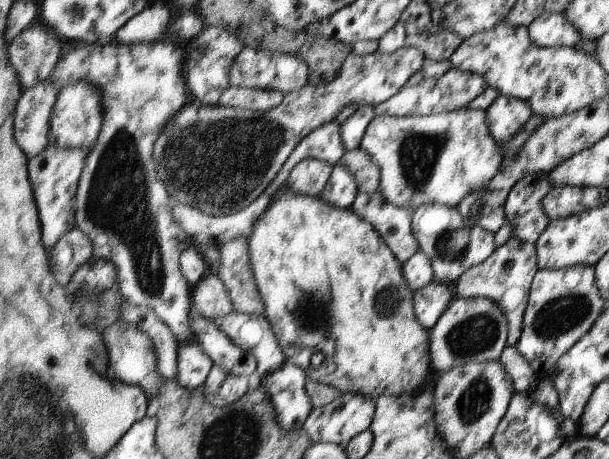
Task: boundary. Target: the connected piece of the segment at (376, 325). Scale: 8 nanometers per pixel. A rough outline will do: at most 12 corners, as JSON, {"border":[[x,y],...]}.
{"border":[[283,188],[248,240],[308,382],[413,392],[430,338],[379,231]]}

